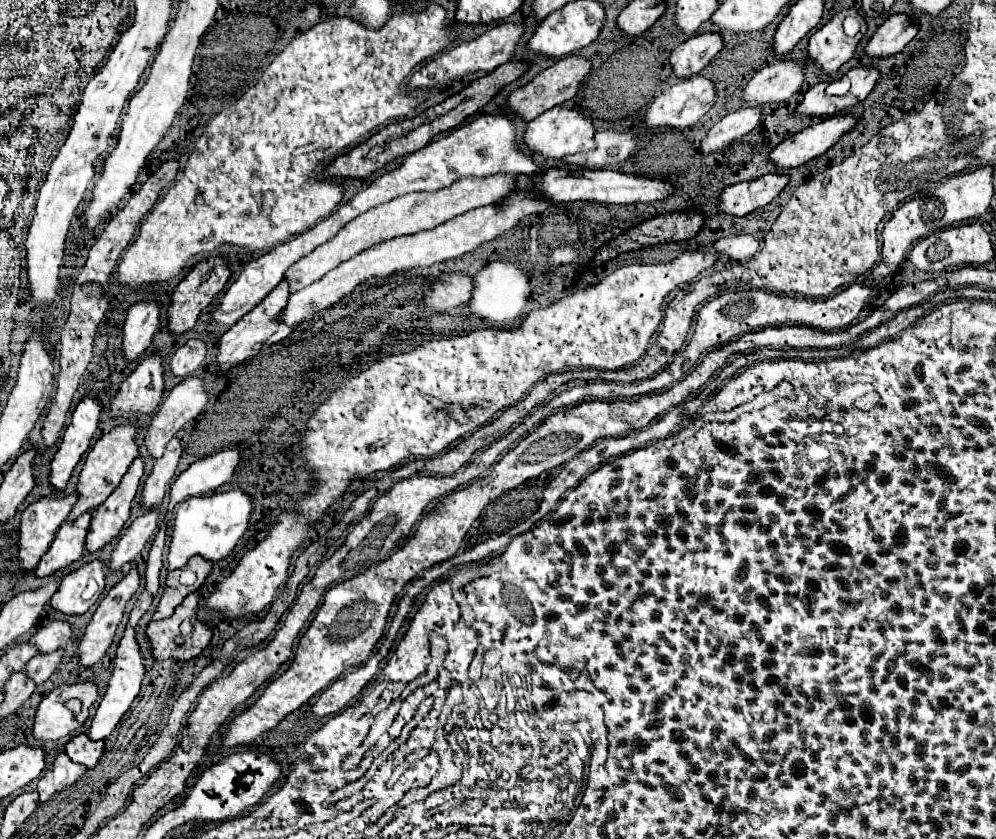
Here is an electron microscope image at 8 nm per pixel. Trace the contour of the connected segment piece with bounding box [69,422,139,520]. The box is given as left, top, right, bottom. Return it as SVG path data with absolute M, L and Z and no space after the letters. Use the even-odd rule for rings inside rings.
M131 422L127 424L121 424L121 426L115 426L111 428L109 434L101 436L95 446L91 448L91 452L87 454L87 460L85 460L85 466L81 470L81 476L79 476L79 484L77 484L77 492L79 492L79 500L77 504L73 506L71 514L69 514L69 520L75 520L77 516L81 516L83 512L93 512L101 502L107 500L107 496L119 486L123 474L129 470L131 462L137 458L139 454L139 446L137 446L137 432L139 428Z

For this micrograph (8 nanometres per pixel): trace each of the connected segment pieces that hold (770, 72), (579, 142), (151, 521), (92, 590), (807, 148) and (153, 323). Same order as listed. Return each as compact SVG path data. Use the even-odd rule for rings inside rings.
M777 60L775 64L765 66L759 70L743 88L743 106L747 108L765 108L775 102L785 102L791 94L795 94L803 84L803 68L791 60Z
M555 106L527 124L523 140L533 154L541 154L545 158L563 158L567 154L581 154L581 152L593 150L595 148L593 134L595 134L595 128L587 116L579 114L577 110Z
M159 506L145 510L141 516L137 516L131 526L123 532L123 536L117 542L117 548L111 554L111 568L119 570L125 564L133 562L139 552L145 548L147 540L155 534L159 520Z
M93 560L69 572L59 590L51 596L51 606L63 614L85 614L105 588L105 564Z
M833 116L825 118L787 140L779 142L769 152L769 162L777 168L795 168L805 164L807 160L821 156L827 148L831 148L841 134L849 132L855 124L853 116Z
M157 300L137 302L129 308L123 324L123 354L127 360L139 358L151 344L153 334L159 328L159 310L161 304Z

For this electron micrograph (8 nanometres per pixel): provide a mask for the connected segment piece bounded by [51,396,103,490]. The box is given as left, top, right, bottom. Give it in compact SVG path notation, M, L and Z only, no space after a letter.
M85 396L73 412L73 420L61 438L59 450L51 462L51 484L57 490L63 490L69 482L69 476L85 450L89 448L89 440L99 428L103 414L103 402L99 396Z

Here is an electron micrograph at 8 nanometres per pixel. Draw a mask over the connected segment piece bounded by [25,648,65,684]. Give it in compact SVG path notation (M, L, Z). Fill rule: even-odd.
M57 648L57 652L49 652L49 654L37 654L29 660L27 664L27 674L35 680L35 684L43 684L59 666L61 658L63 658L63 648Z

